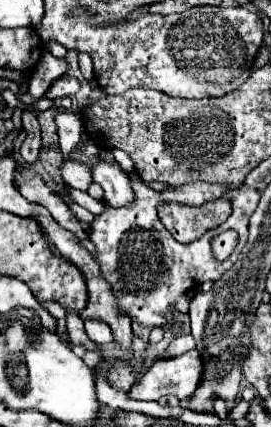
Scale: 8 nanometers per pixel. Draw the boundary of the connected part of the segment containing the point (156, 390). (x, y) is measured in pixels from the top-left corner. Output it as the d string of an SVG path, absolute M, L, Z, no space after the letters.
M198 350L184 352L170 360L160 360L128 392L128 398L160 400L166 394L174 394L180 400L188 400L200 386L202 372L202 358Z

